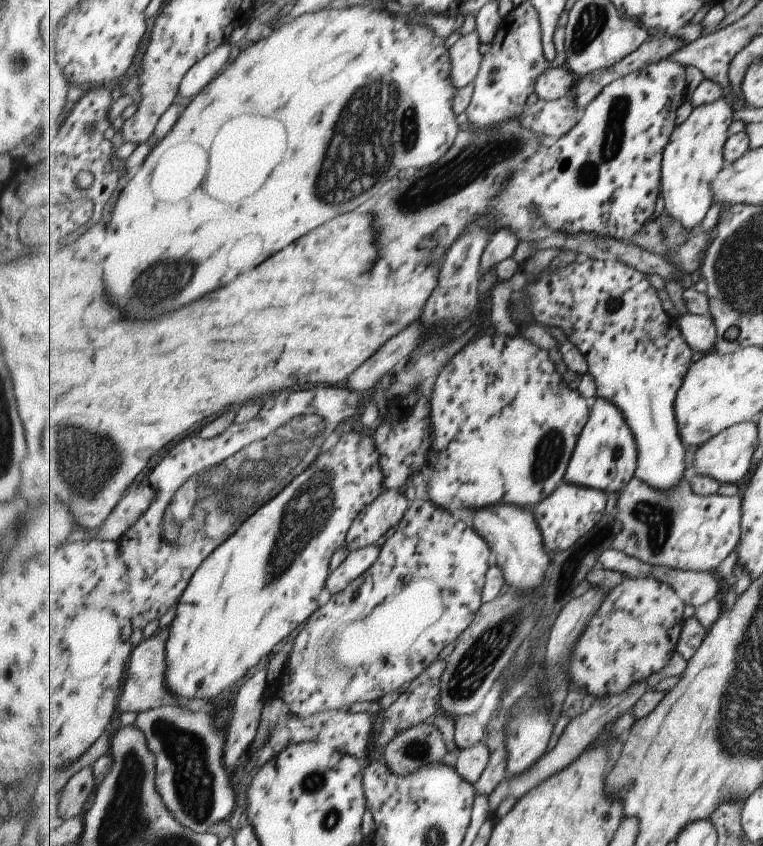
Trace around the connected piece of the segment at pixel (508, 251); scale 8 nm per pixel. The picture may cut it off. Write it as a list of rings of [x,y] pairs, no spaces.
[[[509,229],[495,230],[491,242],[487,245],[481,261],[482,274],[489,274],[508,258],[511,258],[519,244],[518,236]]]

